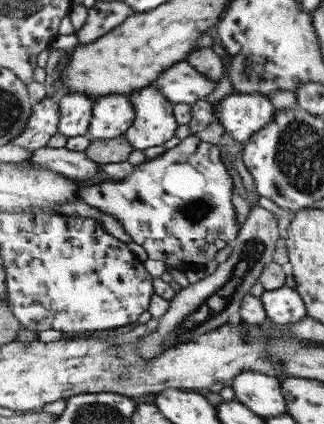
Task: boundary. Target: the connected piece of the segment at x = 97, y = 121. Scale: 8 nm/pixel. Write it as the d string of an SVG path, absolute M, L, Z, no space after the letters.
M107 95L93 99L89 134L92 140L124 135L133 126L136 110L130 95Z

